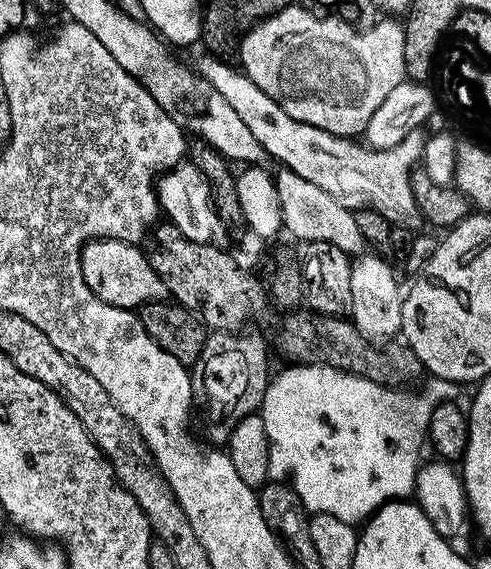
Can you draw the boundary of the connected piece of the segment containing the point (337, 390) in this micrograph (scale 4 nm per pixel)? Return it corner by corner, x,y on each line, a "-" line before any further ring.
305,363
288,366
284,372
278,373
267,383
264,400
259,406
258,413
264,420
265,432
269,442
269,479
281,485
287,485
297,494
297,498
307,513
321,513
336,516
345,523
356,526
367,521
379,507
386,502
407,499
415,491
416,473
420,467
420,448
424,446
424,429
430,425
431,414
434,408
449,398
458,398
463,387
457,383
444,380
442,377
429,375
422,383
422,388
416,393
404,388
380,385
378,382
356,374
340,371
334,366
326,366
322,363

